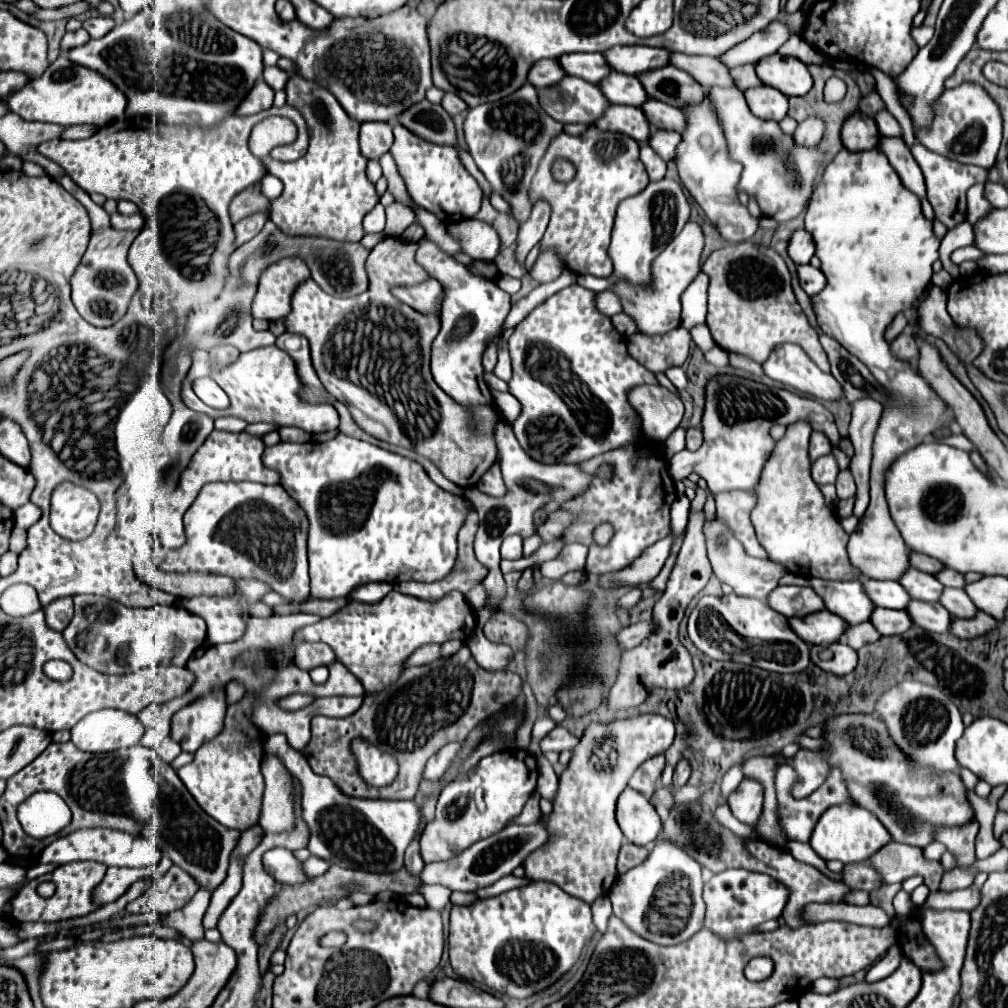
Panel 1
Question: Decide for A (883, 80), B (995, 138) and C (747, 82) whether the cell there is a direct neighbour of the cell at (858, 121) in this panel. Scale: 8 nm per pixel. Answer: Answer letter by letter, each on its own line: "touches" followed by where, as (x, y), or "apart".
A: apart
B: apart
C: apart

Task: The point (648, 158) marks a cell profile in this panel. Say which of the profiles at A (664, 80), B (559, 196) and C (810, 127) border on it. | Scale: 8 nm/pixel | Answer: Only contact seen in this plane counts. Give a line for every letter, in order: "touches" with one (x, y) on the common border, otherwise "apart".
A: apart
B: touches (642, 163)
C: apart

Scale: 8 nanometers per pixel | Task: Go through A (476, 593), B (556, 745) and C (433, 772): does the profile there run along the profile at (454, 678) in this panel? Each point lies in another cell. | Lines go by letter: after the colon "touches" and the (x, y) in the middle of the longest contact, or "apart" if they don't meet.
A: apart
B: apart
C: touches (435, 753)

